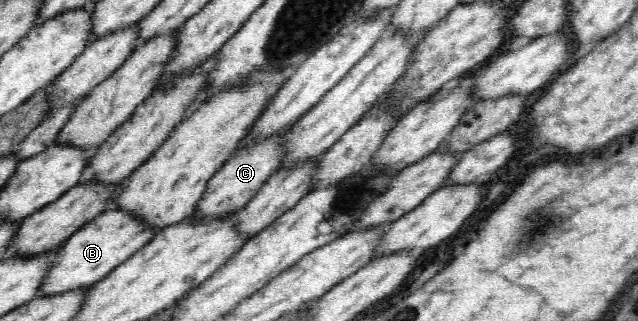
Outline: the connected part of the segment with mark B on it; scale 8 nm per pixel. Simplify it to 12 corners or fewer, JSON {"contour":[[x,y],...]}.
{"contour":[[104,211],[60,247],[38,296],[91,287],[156,233]]}

